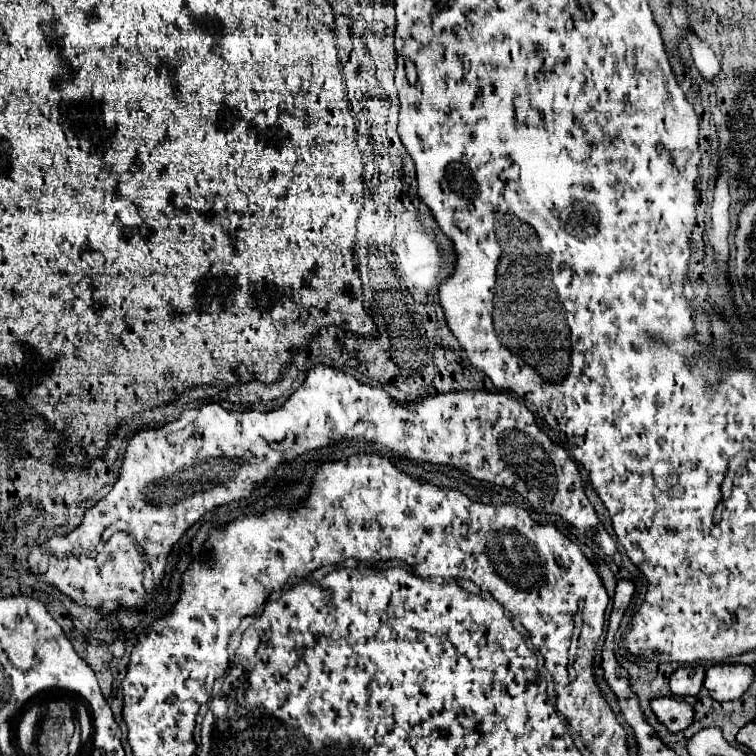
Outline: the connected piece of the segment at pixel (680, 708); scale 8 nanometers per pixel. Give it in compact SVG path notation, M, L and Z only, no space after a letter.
M655 698L649 702L653 714L669 732L685 730L693 720L693 708L687 702L679 702L675 698Z

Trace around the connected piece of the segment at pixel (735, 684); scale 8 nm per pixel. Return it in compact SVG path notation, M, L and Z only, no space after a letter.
M717 664L705 670L703 688L717 702L741 698L753 680L753 668L745 664Z

